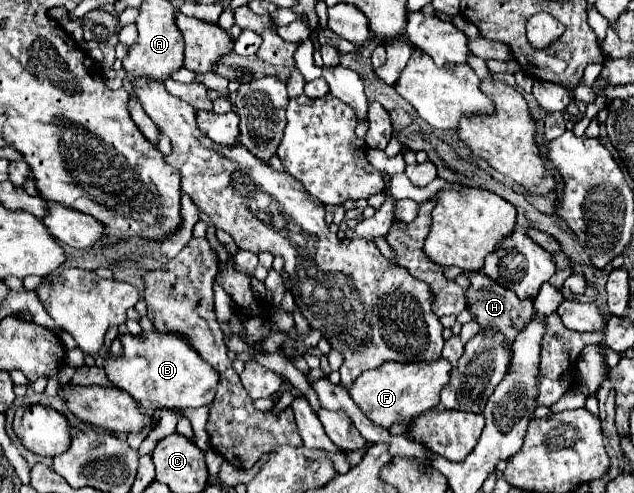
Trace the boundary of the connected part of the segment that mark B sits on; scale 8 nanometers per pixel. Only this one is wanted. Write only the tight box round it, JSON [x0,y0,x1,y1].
[105,330,219,408]

